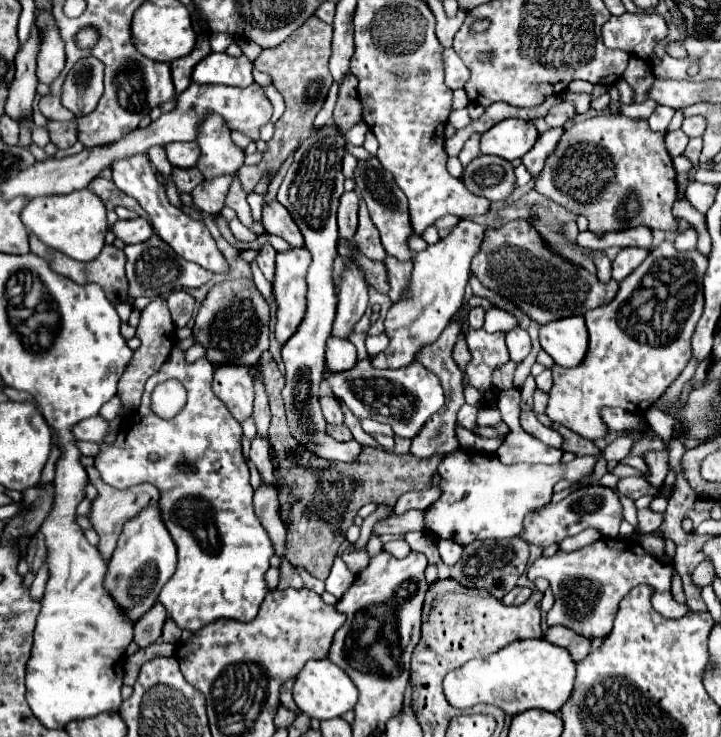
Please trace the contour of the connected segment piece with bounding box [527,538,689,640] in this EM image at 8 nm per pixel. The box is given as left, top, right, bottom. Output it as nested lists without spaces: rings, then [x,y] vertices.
[[[601,538],[595,544],[575,550],[575,552],[557,552],[549,558],[541,556],[537,558],[531,568],[527,570],[527,576],[531,580],[543,576],[549,580],[555,604],[547,612],[547,624],[561,624],[565,628],[571,628],[573,632],[579,632],[579,636],[585,636],[589,640],[593,638],[605,638],[611,632],[613,618],[617,614],[619,600],[637,584],[651,584],[655,588],[653,594],[653,608],[663,618],[681,618],[689,612],[687,604],[679,604],[671,598],[671,574],[673,568],[667,564],[661,564],[657,558],[647,554],[635,538],[627,540],[613,540],[613,538]]]

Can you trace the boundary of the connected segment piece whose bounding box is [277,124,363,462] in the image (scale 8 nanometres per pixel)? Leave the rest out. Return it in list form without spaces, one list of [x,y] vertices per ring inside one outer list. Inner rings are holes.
[[[327,124],[323,128],[315,128],[305,140],[301,140],[299,148],[293,154],[293,162],[281,182],[277,200],[289,210],[295,224],[299,226],[305,248],[311,252],[313,262],[307,272],[307,310],[297,328],[297,332],[283,344],[283,362],[287,368],[287,384],[283,388],[283,400],[287,410],[287,422],[291,434],[313,454],[327,458],[327,460],[341,460],[341,462],[355,462],[363,446],[355,440],[351,442],[337,442],[329,438],[325,430],[325,420],[319,408],[319,382],[323,380],[325,370],[325,340],[331,334],[331,324],[335,320],[337,310],[337,294],[333,282],[333,262],[337,254],[337,206],[343,194],[343,156],[347,152],[347,138],[335,124]]]

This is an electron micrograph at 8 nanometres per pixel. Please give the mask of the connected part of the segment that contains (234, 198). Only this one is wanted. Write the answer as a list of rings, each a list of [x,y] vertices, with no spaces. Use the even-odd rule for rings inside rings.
[[[235,176],[233,182],[231,182],[231,186],[229,186],[229,194],[227,194],[227,198],[225,198],[225,206],[233,208],[233,210],[237,212],[237,218],[239,218],[249,230],[253,230],[253,232],[257,232],[257,234],[265,234],[263,226],[251,218],[251,210],[249,210],[249,204],[247,204],[245,198],[247,198],[247,192],[243,190],[243,184],[239,184],[239,178]]]

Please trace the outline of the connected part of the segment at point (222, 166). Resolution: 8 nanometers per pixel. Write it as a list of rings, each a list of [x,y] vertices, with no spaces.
[[[207,116],[207,120],[203,120],[197,144],[203,152],[203,156],[199,156],[197,170],[205,180],[235,174],[243,166],[245,152],[233,144],[229,128],[219,120],[219,116]]]

